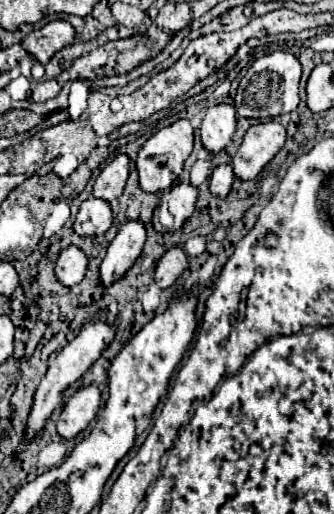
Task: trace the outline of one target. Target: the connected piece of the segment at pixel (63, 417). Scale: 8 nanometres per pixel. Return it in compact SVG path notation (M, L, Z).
M96 385L80 387L62 407L58 419L58 433L64 439L74 439L88 423L96 417L100 409L100 389Z

